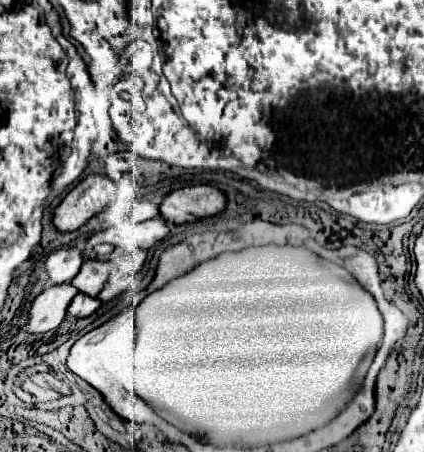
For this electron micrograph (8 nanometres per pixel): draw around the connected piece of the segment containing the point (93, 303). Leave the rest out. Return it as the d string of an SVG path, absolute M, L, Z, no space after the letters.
M78 293L78 295L72 299L70 307L68 307L68 315L72 315L72 317L88 317L88 315L92 315L98 307L100 307L100 301L98 301L98 299Z

